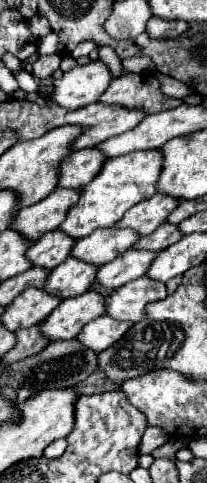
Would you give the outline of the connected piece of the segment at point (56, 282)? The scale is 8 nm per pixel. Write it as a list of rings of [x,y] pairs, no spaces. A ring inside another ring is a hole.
[[[68,256],[58,268],[50,272],[50,278],[44,286],[46,292],[60,296],[60,298],[70,298],[70,296],[80,296],[90,290],[90,286],[96,280],[98,266],[90,262],[82,262],[78,258]]]

